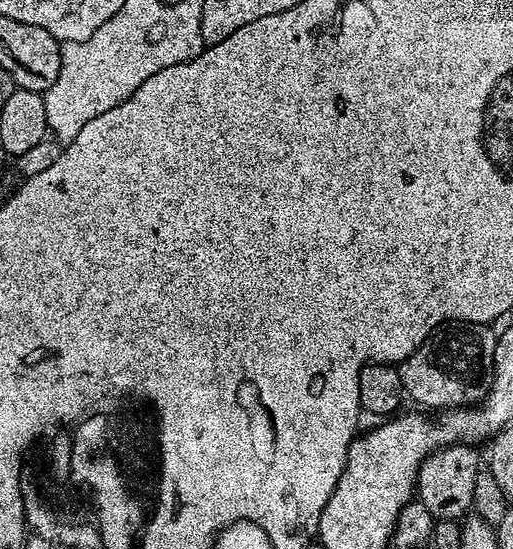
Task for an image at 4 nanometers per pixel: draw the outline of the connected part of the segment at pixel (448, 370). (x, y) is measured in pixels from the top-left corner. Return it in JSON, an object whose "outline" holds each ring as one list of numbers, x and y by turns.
{"outline":[[456,324,433,333,406,361,399,363,405,395,432,412,477,405,492,389,497,331,488,324]]}

